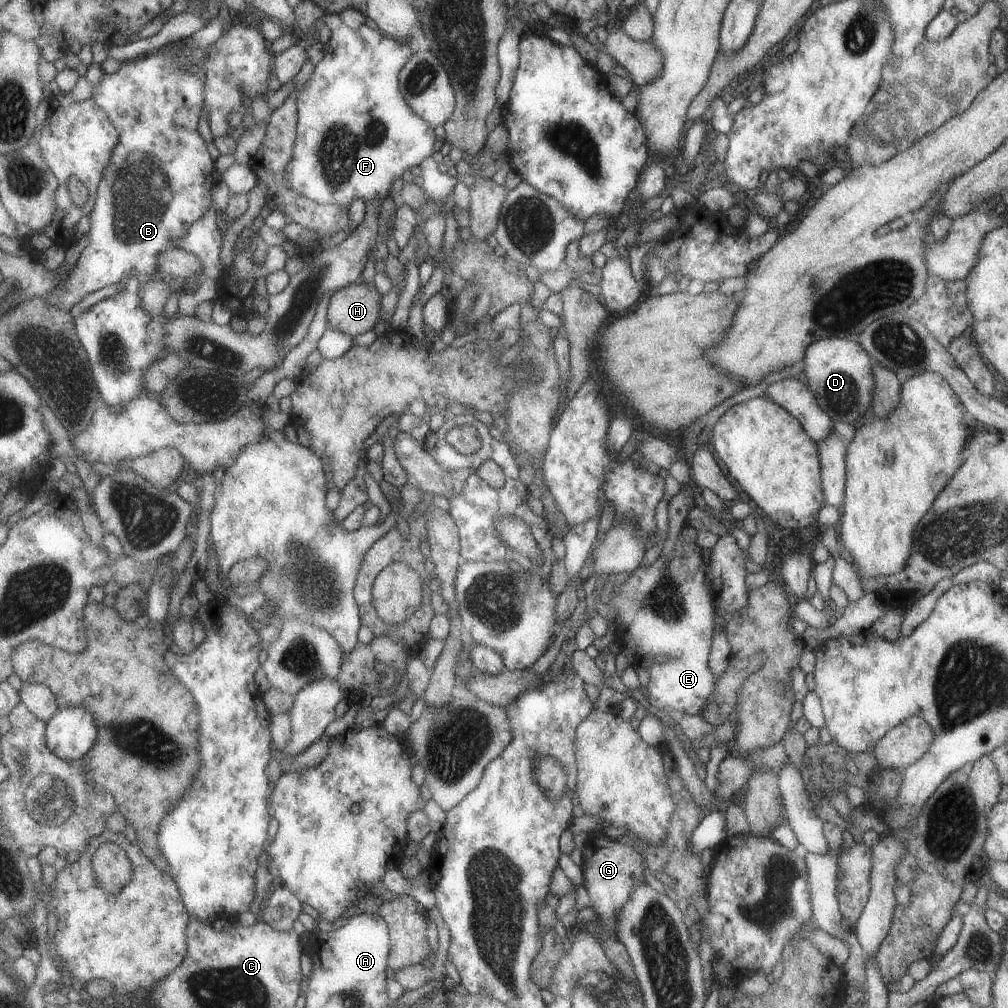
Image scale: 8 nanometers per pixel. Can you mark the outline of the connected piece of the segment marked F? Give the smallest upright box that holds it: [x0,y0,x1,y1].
[285,13,436,207]

